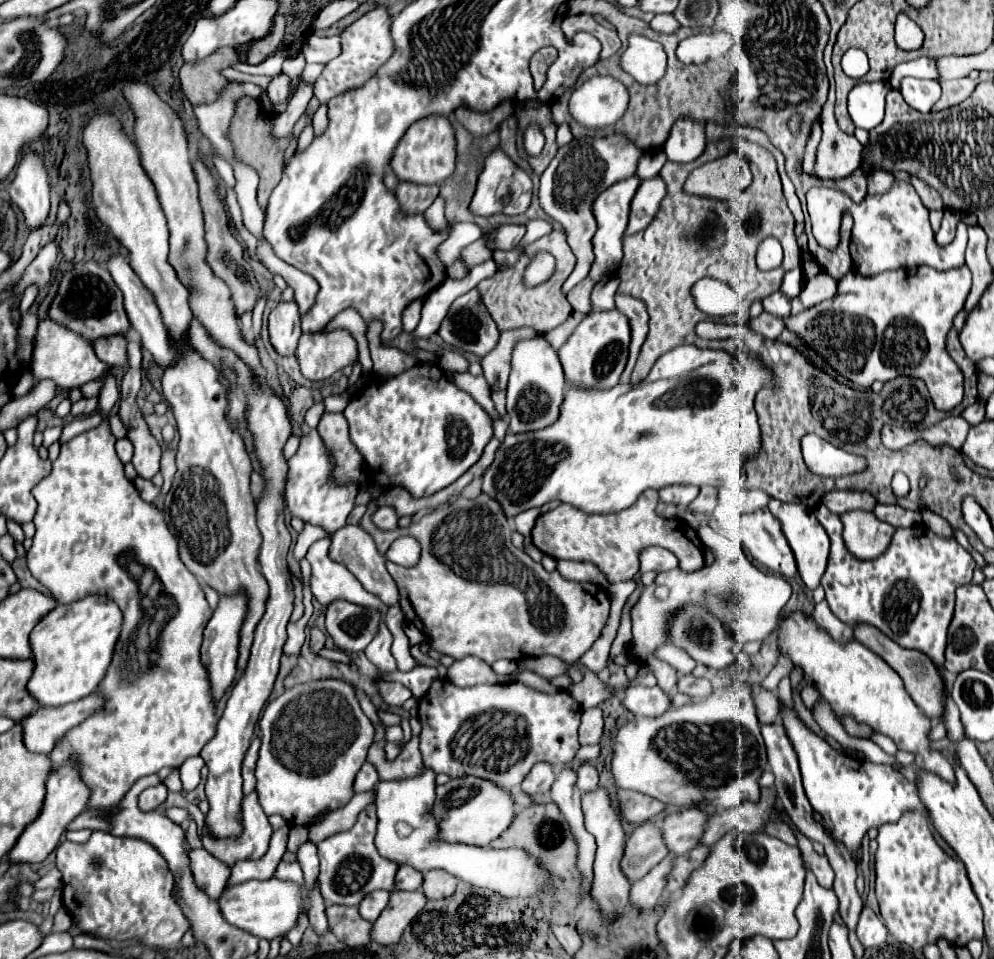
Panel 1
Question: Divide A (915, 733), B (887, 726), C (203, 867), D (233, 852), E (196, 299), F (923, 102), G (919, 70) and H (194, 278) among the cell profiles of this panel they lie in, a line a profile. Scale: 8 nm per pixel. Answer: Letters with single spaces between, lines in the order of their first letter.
A B
C
D
E H
F
G

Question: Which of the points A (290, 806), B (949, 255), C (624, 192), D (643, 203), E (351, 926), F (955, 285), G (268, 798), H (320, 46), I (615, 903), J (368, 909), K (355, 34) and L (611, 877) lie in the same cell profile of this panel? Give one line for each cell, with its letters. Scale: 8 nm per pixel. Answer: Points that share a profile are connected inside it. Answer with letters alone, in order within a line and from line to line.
A G
B
C
D
E
F
H
I L
J
K

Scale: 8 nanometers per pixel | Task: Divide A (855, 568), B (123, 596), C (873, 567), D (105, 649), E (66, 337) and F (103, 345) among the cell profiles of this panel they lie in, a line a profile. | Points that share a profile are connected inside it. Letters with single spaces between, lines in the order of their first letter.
A C
B
D
E
F

